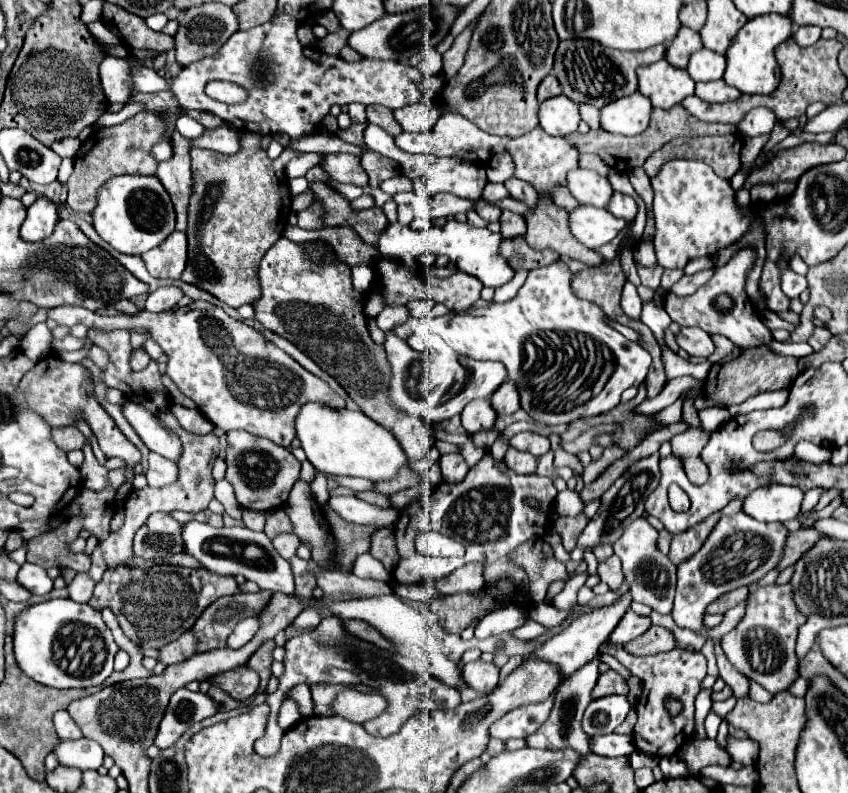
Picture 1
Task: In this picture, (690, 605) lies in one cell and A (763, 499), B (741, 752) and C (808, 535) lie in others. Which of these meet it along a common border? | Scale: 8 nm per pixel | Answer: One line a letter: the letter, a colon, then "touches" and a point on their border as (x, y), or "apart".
A: touches (758, 519)
B: apart
C: touches (783, 553)

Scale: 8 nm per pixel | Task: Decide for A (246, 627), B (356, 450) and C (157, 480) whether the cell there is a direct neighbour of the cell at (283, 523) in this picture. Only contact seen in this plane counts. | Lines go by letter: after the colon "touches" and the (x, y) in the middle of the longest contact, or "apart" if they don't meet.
A: apart
B: apart
C: apart

